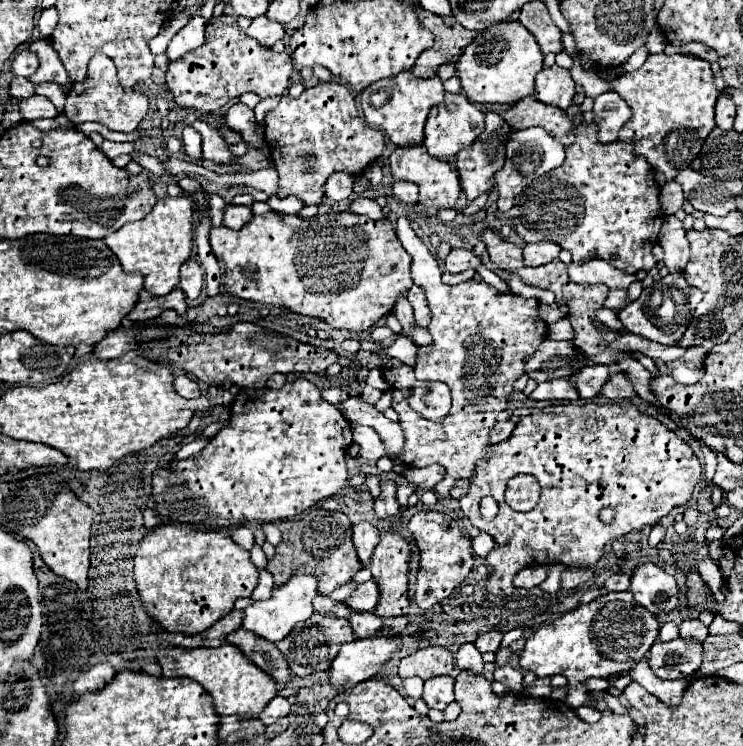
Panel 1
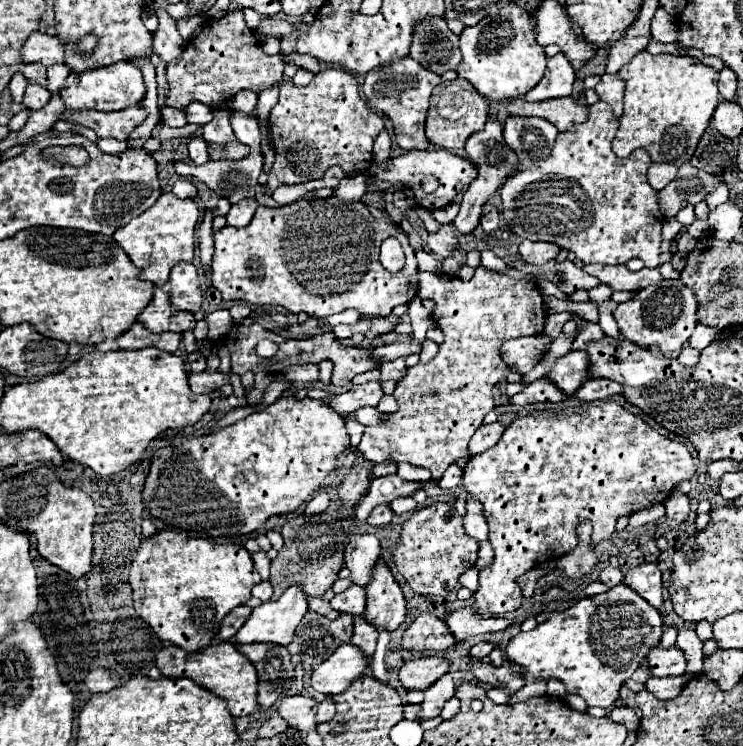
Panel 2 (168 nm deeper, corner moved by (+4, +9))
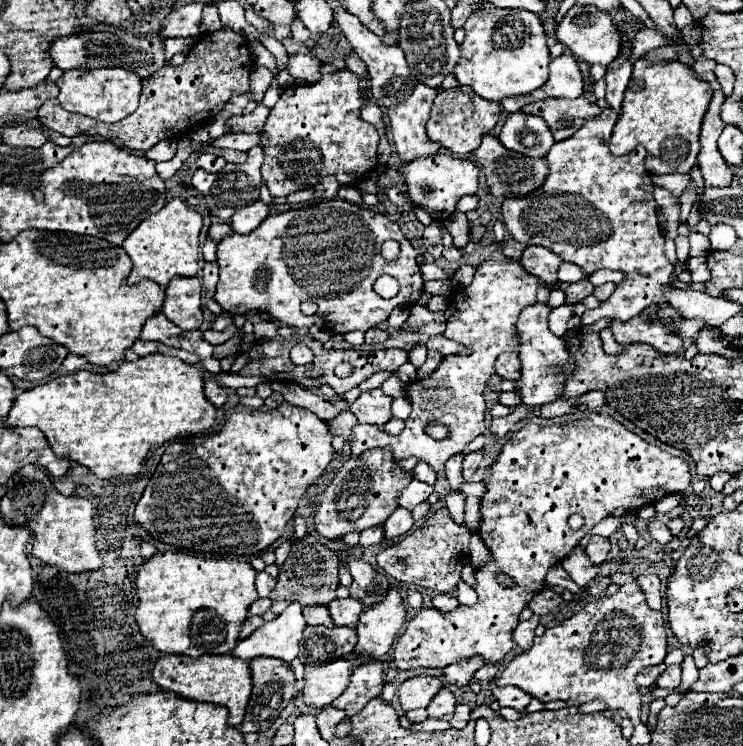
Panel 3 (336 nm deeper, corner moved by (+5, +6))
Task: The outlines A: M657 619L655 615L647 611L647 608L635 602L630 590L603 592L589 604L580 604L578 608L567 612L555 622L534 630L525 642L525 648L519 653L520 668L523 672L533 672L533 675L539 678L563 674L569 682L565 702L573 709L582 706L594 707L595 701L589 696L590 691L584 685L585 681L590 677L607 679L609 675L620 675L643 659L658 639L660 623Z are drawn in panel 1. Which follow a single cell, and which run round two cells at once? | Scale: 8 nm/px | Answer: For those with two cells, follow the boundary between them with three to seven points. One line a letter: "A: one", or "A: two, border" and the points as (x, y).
A: one

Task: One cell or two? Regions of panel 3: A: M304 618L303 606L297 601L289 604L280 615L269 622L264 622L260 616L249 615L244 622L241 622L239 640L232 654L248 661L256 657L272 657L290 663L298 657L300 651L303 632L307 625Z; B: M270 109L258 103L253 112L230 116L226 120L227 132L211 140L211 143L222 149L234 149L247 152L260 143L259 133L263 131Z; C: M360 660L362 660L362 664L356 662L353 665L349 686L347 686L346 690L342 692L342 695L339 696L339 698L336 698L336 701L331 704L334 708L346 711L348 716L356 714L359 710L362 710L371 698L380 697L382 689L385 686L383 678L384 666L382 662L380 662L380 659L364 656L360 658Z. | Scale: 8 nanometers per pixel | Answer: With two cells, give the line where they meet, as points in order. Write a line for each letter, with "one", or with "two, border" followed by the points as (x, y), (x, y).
A: two, border (264, 622), (246, 637), (239, 639)
B: two, border (227, 132), (243, 132), (258, 133)
C: one

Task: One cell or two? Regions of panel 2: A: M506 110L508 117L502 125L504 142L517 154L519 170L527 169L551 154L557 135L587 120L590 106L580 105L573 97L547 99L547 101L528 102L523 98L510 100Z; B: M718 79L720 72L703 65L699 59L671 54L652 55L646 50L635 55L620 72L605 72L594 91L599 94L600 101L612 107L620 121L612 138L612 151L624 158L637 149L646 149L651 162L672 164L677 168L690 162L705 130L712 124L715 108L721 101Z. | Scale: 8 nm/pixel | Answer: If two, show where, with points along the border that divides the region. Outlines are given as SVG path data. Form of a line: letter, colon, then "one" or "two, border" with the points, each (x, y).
A: two, border (509, 116), (540, 116), (548, 120), (560, 131)
B: two, border (618, 73), (625, 84), (623, 107), (619, 118)

